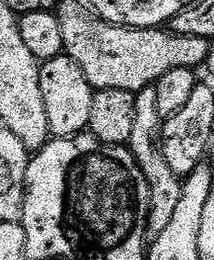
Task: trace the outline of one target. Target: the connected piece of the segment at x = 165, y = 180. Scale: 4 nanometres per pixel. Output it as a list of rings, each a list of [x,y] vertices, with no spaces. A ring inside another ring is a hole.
[[[154,85],[144,88],[139,94],[135,94],[134,99],[136,100],[136,117],[128,148],[132,152],[136,164],[140,164],[140,172],[144,172],[144,180],[148,180],[150,207],[146,228],[151,235],[156,236],[160,232],[164,232],[164,228],[168,228],[172,215],[176,213],[183,179],[178,178],[176,172],[172,172],[168,159],[164,156],[164,144],[162,143],[164,119],[160,116],[160,108],[156,108],[156,88]]]

